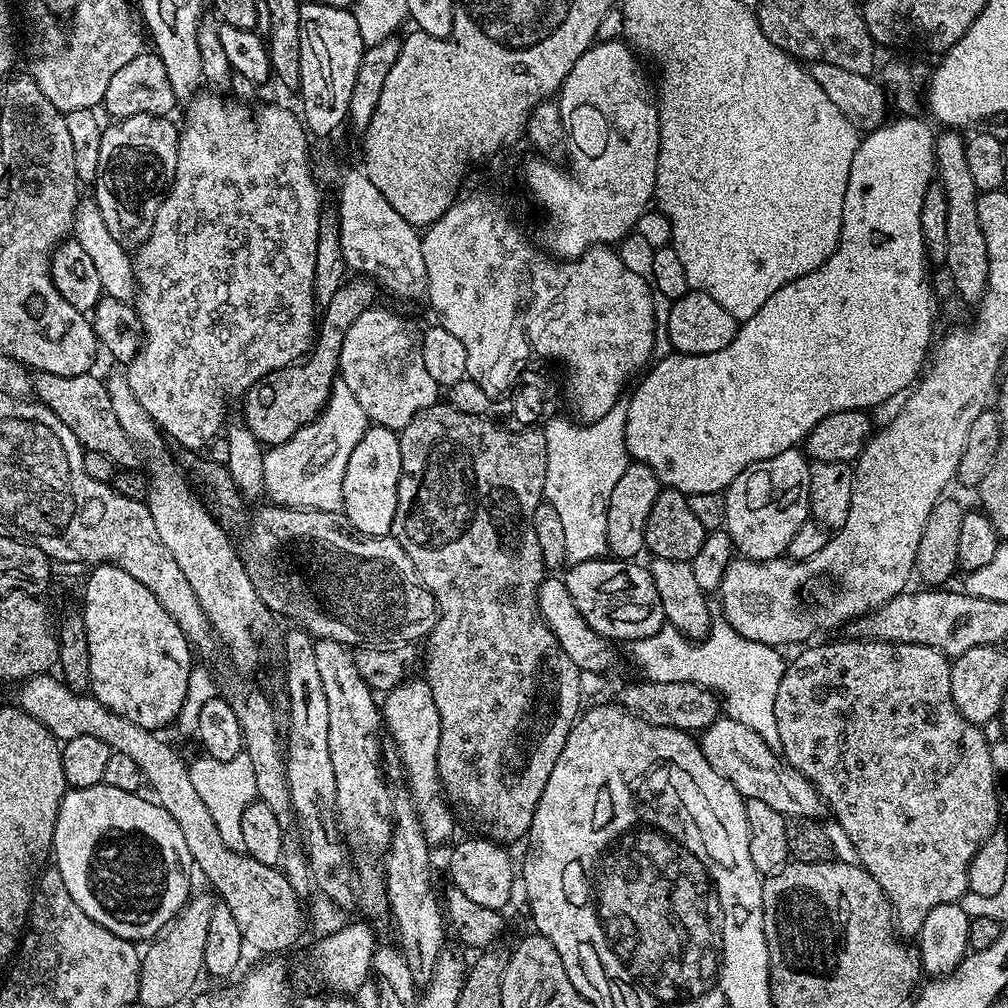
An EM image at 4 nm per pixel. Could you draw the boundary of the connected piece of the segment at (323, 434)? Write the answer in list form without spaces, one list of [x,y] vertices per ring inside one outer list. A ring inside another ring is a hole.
[[[342,382],[332,385],[328,404],[312,423],[294,434],[285,444],[269,447],[264,454],[264,491],[273,505],[285,508],[316,508],[339,513],[343,509],[342,484],[350,453],[370,427],[366,410]]]

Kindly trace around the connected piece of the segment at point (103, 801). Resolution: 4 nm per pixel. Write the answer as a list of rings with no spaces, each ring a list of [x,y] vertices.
[[[105,783],[89,788],[68,788],[60,803],[52,839],[54,866],[62,874],[70,898],[74,898],[98,926],[106,926],[110,934],[133,942],[151,941],[175,920],[190,899],[188,868],[193,867],[192,855],[182,830],[178,830],[178,822],[174,822],[155,799],[145,796]]]

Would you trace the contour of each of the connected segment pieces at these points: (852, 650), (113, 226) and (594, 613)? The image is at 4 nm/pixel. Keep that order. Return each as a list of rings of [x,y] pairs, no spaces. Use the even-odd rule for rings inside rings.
[[[836,640],[833,644],[816,644],[805,647],[796,657],[787,661],[782,682],[778,682],[778,694],[774,698],[774,722],[778,726],[779,751],[783,759],[794,770],[801,772],[815,786],[817,794],[824,801],[827,811],[832,811],[831,819],[846,830],[847,837],[858,850],[860,867],[882,886],[886,898],[892,903],[894,927],[901,937],[919,937],[922,922],[934,906],[955,904],[969,892],[967,871],[971,860],[978,854],[992,832],[996,831],[1000,820],[1000,800],[996,797],[998,773],[990,758],[990,740],[983,736],[981,725],[972,724],[954,706],[950,694],[950,674],[952,660],[944,653],[921,644],[891,644],[885,640]]]
[[[134,114],[109,123],[102,134],[94,199],[110,234],[129,250],[139,248],[150,238],[154,218],[158,218],[168,187],[174,182],[180,128],[170,121],[168,116]]]
[[[601,558],[573,563],[563,577],[578,614],[601,638],[631,642],[652,636],[665,627],[664,607],[658,598],[654,578],[647,567],[636,560]],[[572,567],[572,569],[570,569]]]

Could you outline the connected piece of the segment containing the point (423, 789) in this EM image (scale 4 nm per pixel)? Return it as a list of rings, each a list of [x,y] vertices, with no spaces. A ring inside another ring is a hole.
[[[423,678],[405,679],[404,683],[387,693],[382,700],[382,722],[392,734],[392,740],[396,743],[396,748],[400,751],[400,760],[404,763],[404,776],[408,779],[406,785],[410,793],[413,804],[416,805],[416,817],[420,819],[420,826],[424,831],[424,837],[429,846],[444,844],[452,836],[456,824],[452,821],[452,812],[447,808],[445,797],[442,795],[442,785],[440,775],[436,767],[438,766],[438,738],[440,737],[440,719],[438,718],[438,706],[434,706],[434,694],[430,694],[428,681]]]

